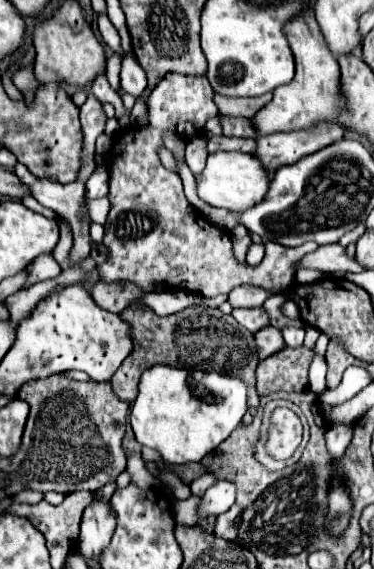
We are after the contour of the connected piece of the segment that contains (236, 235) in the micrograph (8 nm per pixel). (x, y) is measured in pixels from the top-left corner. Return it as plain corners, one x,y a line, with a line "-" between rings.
242,225
234,227
234,231
232,231
232,243
234,243
234,255
238,257
238,261
244,261
246,259
246,249
252,243
250,237
248,237
246,227
242,227

